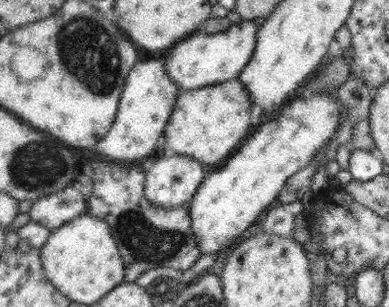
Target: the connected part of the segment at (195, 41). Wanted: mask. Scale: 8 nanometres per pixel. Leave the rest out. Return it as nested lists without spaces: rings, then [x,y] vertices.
[[[243,19],[241,24],[231,24],[228,29],[220,33],[196,32],[185,40],[175,43],[173,50],[163,59],[167,75],[179,87],[179,92],[197,90],[238,78],[253,56],[258,29],[254,20]]]

